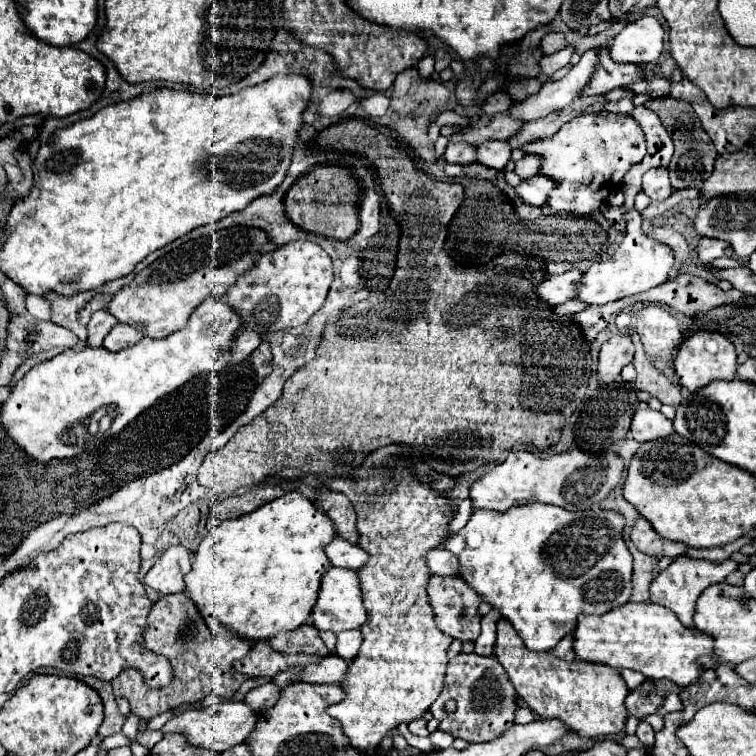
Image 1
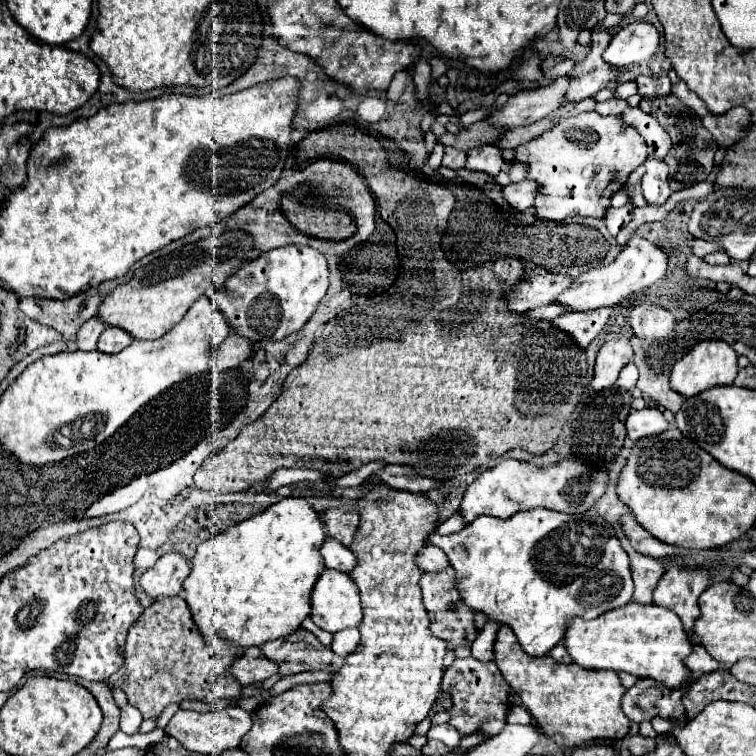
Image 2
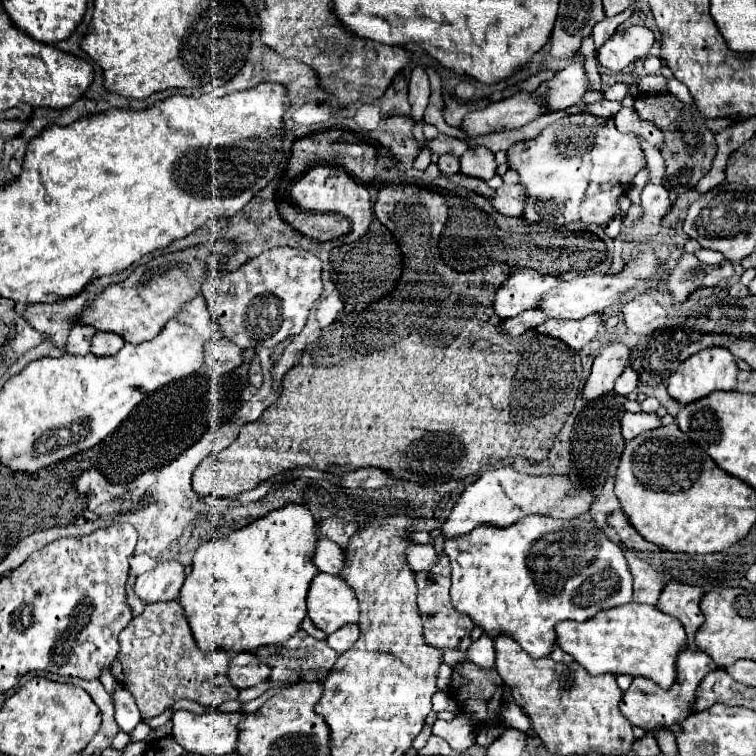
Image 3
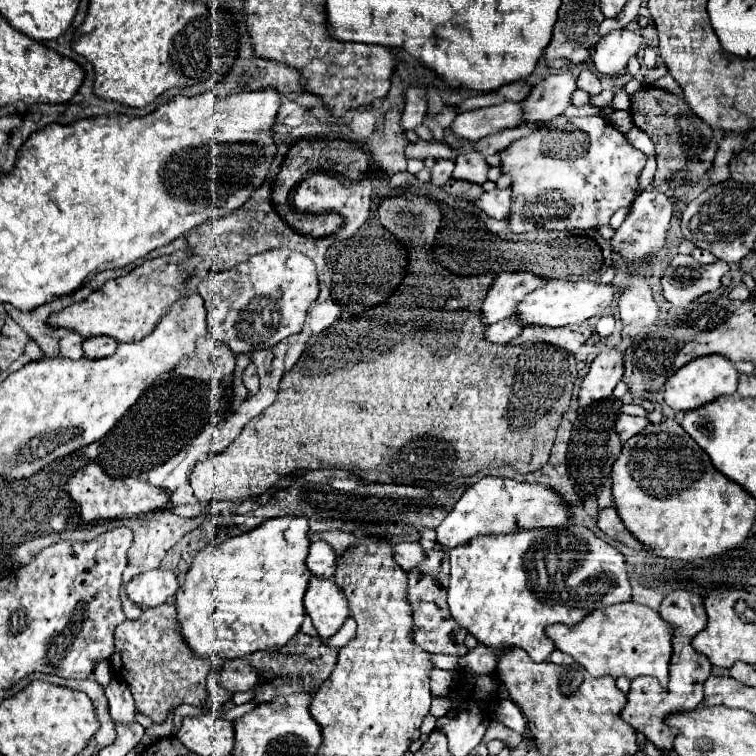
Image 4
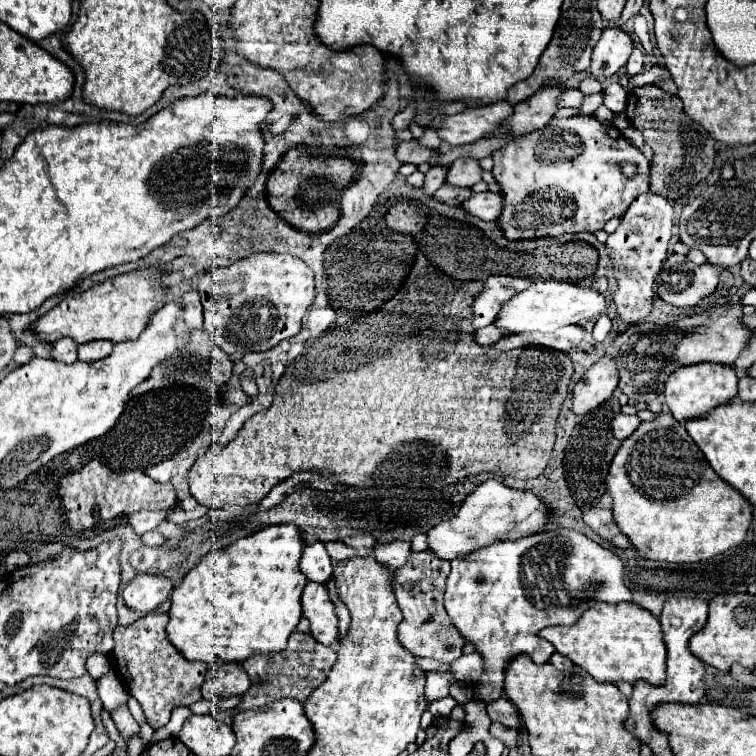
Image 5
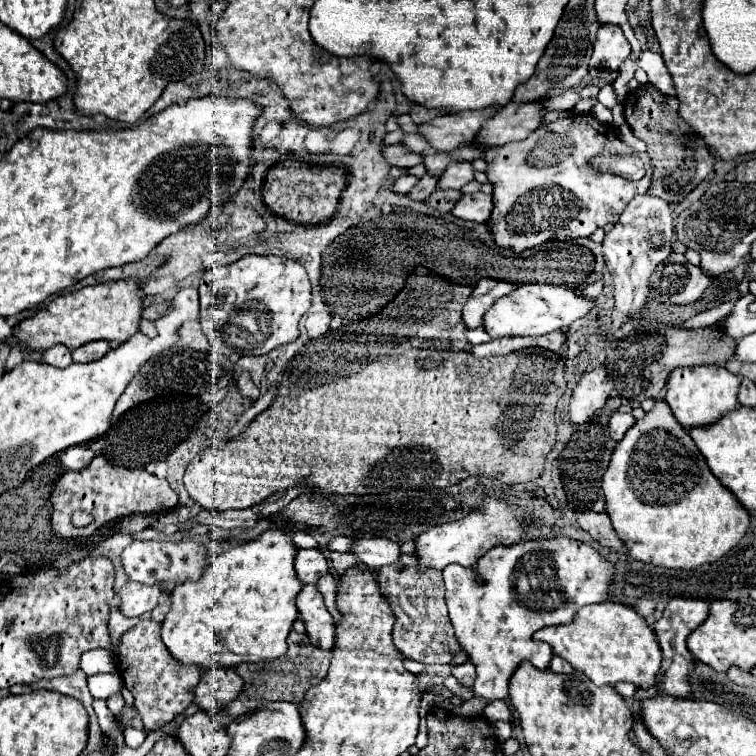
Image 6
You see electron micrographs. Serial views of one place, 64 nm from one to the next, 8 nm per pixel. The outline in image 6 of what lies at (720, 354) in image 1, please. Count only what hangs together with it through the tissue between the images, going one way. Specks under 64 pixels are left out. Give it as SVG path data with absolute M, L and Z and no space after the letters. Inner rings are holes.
M702 364L692 368L676 368L666 384L666 402L670 404L674 416L680 424L690 428L706 428L716 424L724 414L736 410L738 406L738 378L726 368L716 364Z

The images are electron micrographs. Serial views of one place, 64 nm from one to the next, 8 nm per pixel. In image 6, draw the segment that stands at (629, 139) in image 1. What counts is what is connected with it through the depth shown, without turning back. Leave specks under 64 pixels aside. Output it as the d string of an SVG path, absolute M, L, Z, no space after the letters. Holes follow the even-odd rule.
M570 114L534 130L520 142L486 150L486 178L492 184L492 214L488 230L496 246L522 252L552 240L586 238L596 228L616 224L628 202L636 194L646 194L652 178L648 154L640 154L646 164L646 176L638 182L614 174L602 174L588 168L586 160L594 154L630 154L632 150L592 116Z

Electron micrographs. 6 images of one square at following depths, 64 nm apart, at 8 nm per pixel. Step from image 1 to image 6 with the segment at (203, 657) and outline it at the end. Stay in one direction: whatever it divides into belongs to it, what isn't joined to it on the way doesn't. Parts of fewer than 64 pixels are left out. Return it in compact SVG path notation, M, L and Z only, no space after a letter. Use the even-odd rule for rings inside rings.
M140 620L132 630L128 630L118 646L118 672L124 678L124 686L134 696L134 706L138 708L144 728L158 730L160 726L172 722L182 714L194 700L194 686L202 676L198 666L182 666L170 658L160 634L160 624L154 620Z

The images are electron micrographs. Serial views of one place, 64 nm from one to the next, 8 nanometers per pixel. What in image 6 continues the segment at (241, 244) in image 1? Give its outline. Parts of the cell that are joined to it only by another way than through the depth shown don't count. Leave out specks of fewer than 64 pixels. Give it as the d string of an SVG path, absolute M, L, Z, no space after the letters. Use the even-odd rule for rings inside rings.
M118 280L88 286L78 292L62 294L56 300L52 300L46 308L38 310L34 316L24 318L20 324L14 326L12 336L16 338L16 346L26 352L44 352L54 344L64 344L66 348L74 350L92 340L126 342L138 330L142 318L142 300L144 294L140 292L140 286L134 280Z

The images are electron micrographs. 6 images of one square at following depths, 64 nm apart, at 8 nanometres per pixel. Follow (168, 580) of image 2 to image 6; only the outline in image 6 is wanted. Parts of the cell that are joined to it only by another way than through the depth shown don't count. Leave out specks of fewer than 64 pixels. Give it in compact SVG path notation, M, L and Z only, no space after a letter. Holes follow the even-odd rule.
M126 582L118 592L118 596L120 596L118 608L128 618L142 616L142 614L154 610L160 594L162 594L160 586L138 586L138 582Z

